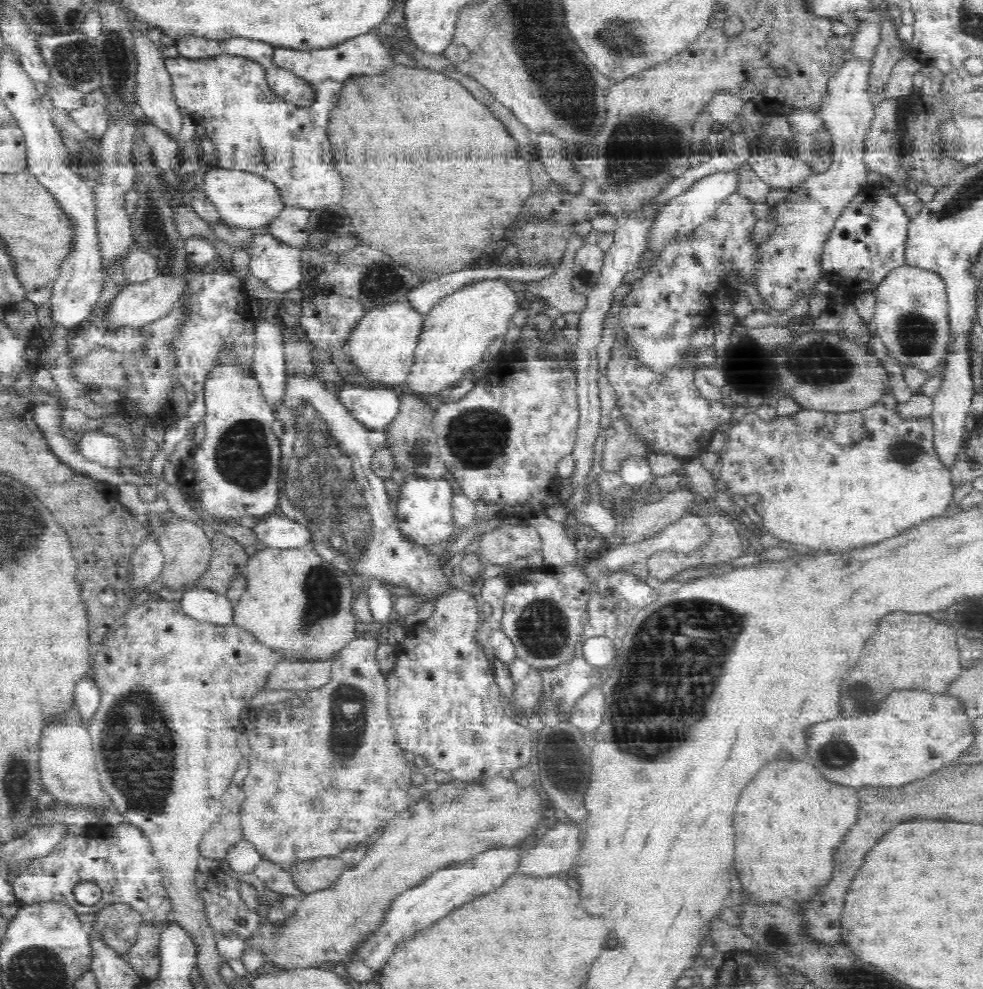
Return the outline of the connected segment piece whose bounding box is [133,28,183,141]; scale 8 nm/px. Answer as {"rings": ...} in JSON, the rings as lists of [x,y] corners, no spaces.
{"rings":[[[133,28],[135,31],[135,47],[138,59],[137,82],[137,104],[142,108],[142,114],[146,116],[146,120],[152,123],[154,127],[166,133],[168,137],[174,139],[180,136],[182,132],[182,112],[180,105],[173,93],[173,82],[170,73],[164,66],[164,58],[162,53],[158,51],[157,44],[150,41],[145,36],[145,32],[139,28]]]}

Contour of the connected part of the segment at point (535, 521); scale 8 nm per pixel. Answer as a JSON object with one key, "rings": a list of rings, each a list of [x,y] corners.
{"rings":[[[546,514],[529,515],[524,520],[540,533],[542,542],[540,552],[544,565],[566,566],[568,562],[582,558],[582,553],[576,547],[578,533],[572,533],[569,528]]]}

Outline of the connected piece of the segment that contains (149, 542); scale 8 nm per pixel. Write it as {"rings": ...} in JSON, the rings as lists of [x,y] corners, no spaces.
{"rings":[[[148,535],[137,546],[134,557],[132,557],[134,572],[134,581],[139,586],[150,584],[156,579],[163,569],[165,556],[159,541],[152,535]]]}

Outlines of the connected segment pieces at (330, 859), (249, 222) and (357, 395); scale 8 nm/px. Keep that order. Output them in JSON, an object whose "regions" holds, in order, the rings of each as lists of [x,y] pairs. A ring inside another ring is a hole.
{"regions":[[[[334,855],[296,860],[287,869],[291,872],[295,885],[303,892],[311,893],[332,886],[346,866],[339,855]]],[[[218,166],[204,169],[204,190],[209,202],[212,202],[226,223],[242,229],[252,229],[268,225],[277,218],[284,206],[276,186],[258,174],[247,171],[229,170]]],[[[343,383],[338,393],[348,412],[366,429],[384,431],[398,414],[400,397],[388,386]]]]}

